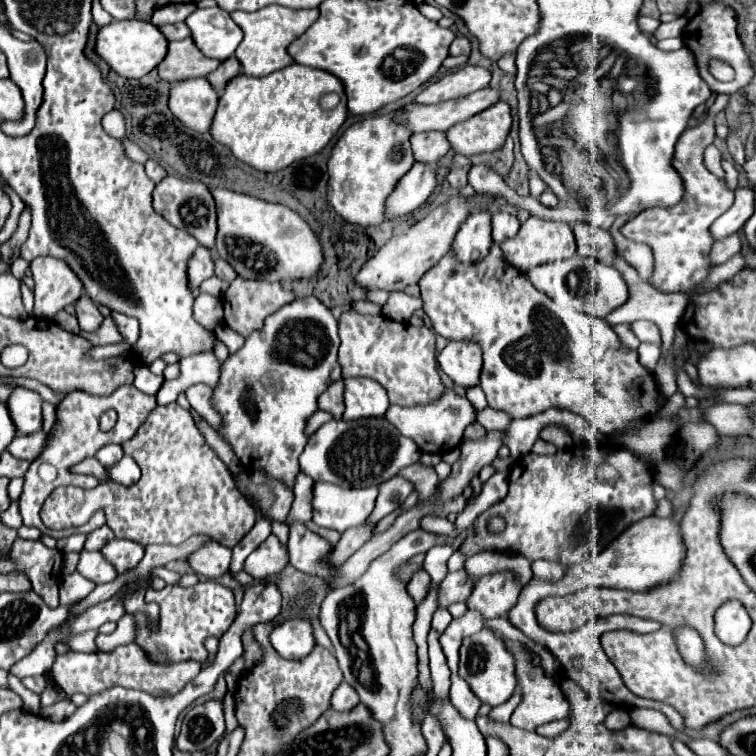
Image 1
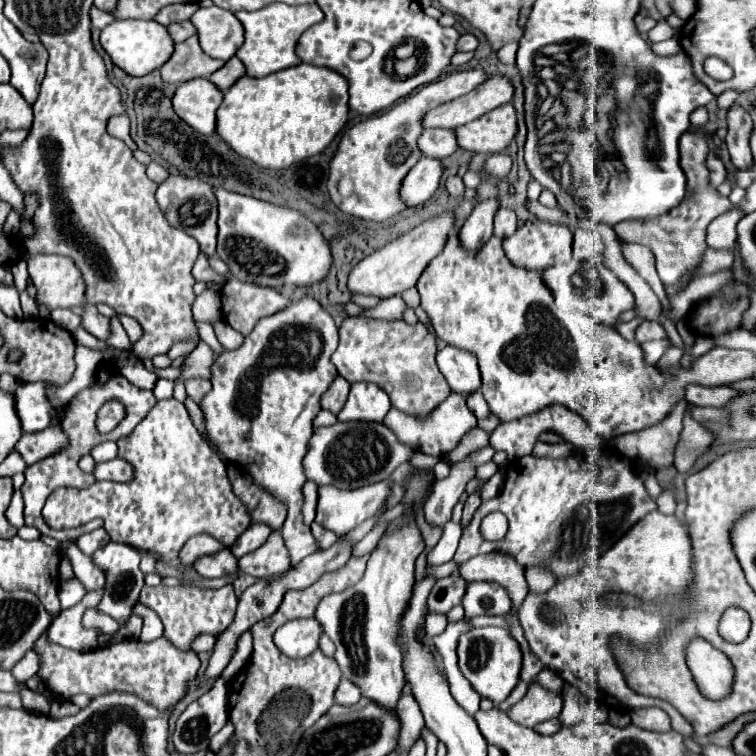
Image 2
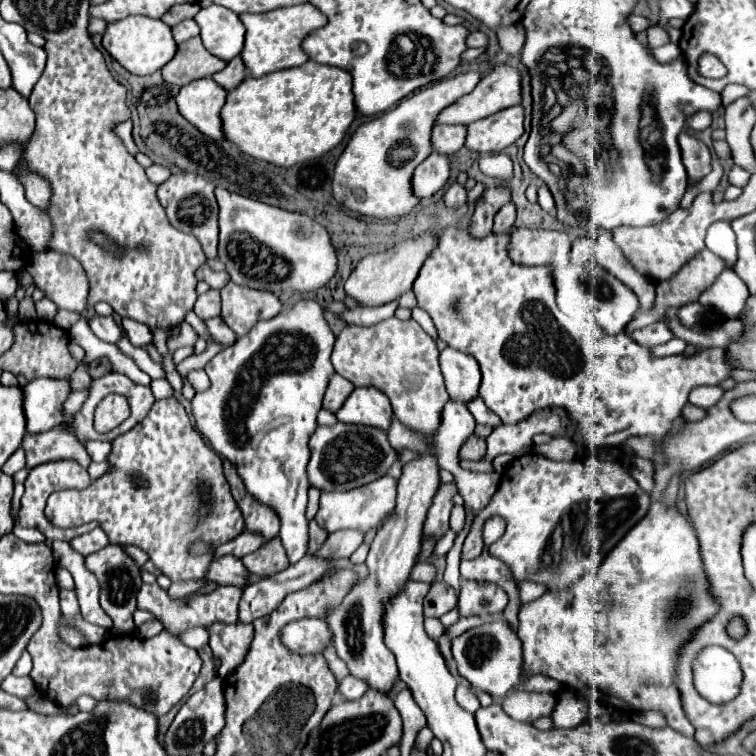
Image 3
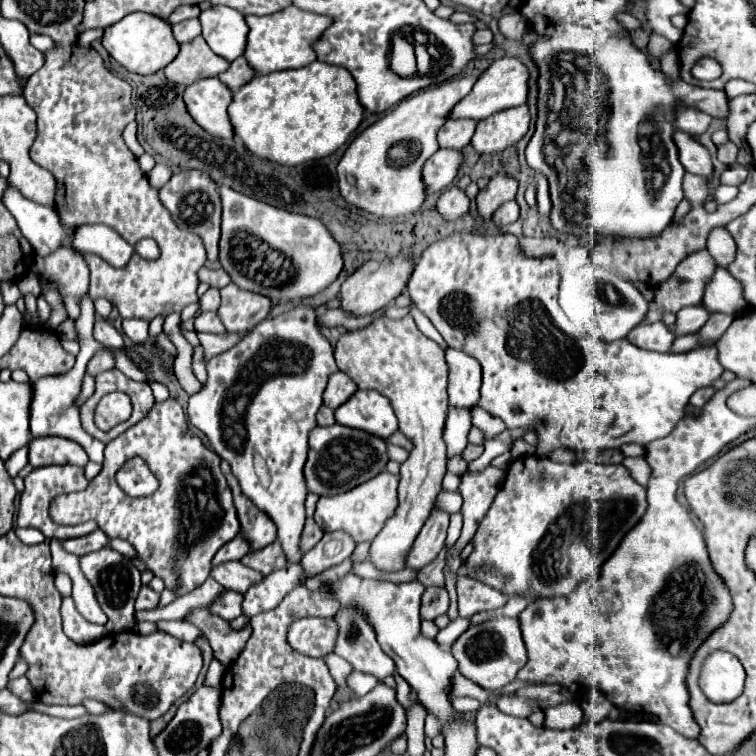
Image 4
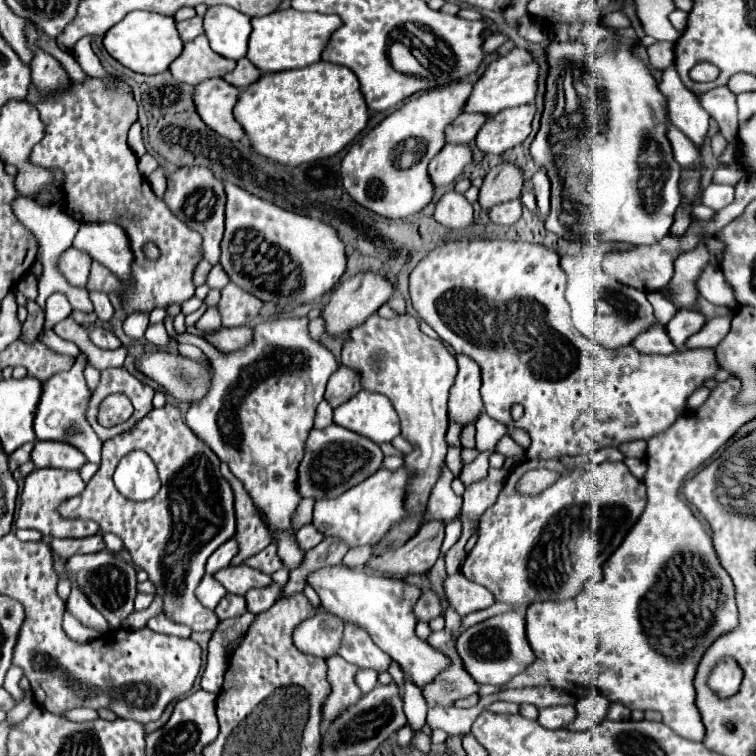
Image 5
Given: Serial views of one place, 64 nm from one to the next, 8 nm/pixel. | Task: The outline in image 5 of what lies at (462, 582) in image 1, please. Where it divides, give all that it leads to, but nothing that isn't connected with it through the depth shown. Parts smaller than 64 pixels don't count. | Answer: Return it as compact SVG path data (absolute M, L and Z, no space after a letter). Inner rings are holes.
M430 590L424 592L424 594L418 598L418 602L414 604L414 608L412 608L416 620L420 620L420 622L430 622L432 618L440 616L440 610L442 610L440 602L442 602L440 596L436 596L434 592L430 592Z

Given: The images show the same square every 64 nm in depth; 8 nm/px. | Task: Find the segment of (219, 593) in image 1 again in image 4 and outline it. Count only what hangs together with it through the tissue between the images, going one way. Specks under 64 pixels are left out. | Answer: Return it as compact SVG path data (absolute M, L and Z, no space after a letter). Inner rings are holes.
M142 586L136 599L136 610L154 610L158 604L158 598L160 596L154 590L150 590L148 586ZM226 590L214 600L214 604L210 606L210 612L218 614L224 620L232 620L232 618L242 614L242 600L244 600L242 594Z

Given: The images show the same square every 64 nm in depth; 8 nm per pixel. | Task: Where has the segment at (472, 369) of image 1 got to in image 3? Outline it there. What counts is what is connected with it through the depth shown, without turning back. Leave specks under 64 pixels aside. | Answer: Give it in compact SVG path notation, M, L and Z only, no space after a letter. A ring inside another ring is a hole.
M444 348L440 352L440 366L446 378L446 388L452 400L468 404L478 396L480 366L476 360L460 350Z

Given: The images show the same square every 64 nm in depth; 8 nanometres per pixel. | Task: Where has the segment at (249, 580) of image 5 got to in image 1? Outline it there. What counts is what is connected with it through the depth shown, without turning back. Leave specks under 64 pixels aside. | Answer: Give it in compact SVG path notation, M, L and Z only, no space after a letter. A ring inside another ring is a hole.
M212 540L204 548L196 550L190 556L188 564L194 568L196 574L202 574L202 576L214 580L214 578L230 572L230 560L232 560L230 548Z

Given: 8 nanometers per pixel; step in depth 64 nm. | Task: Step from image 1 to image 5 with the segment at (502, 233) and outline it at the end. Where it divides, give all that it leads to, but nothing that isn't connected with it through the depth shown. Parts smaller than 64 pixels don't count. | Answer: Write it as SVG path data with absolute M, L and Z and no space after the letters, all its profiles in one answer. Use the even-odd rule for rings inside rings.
M508 200L508 202L500 202L496 206L492 206L488 210L488 216L494 224L502 224L502 226L508 226L508 224L514 224L520 220L522 216L522 204L520 200Z

